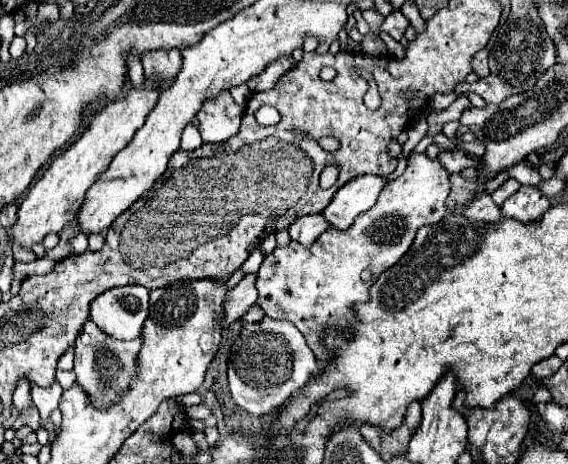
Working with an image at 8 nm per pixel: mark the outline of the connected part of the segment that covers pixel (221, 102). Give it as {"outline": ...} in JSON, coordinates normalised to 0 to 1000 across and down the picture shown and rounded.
{"outline":[[[403,196],[361,218],[361,226],[354,226],[354,239],[347,244],[357,308],[393,308],[417,291],[424,252],[428,239]]]}

